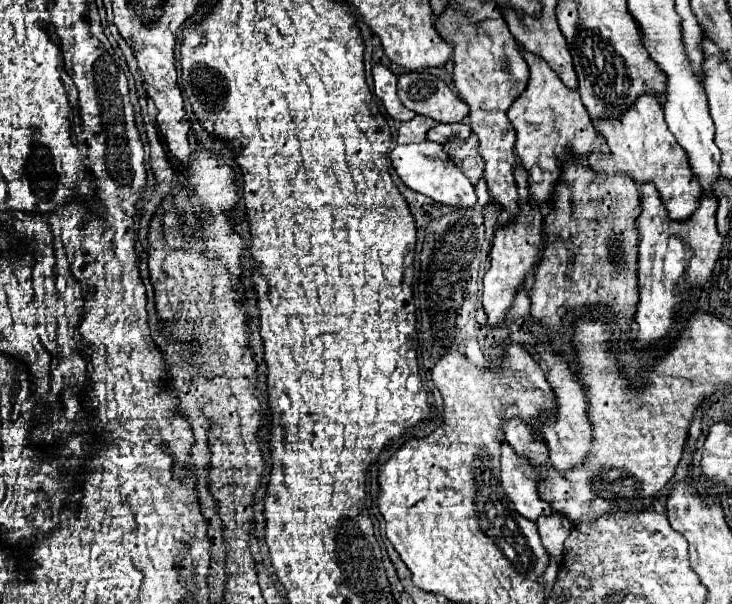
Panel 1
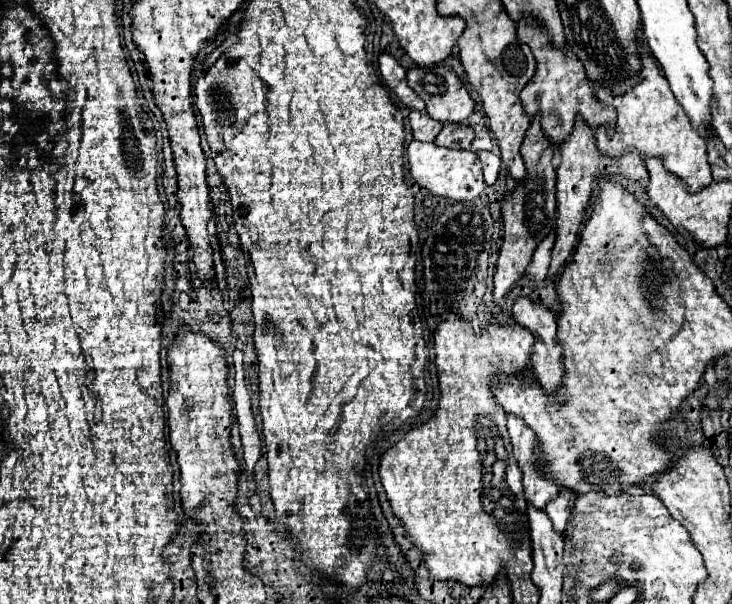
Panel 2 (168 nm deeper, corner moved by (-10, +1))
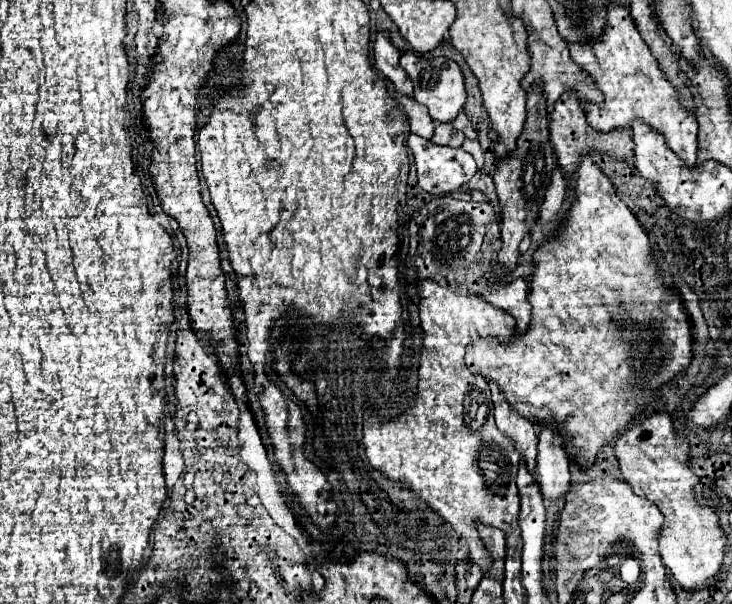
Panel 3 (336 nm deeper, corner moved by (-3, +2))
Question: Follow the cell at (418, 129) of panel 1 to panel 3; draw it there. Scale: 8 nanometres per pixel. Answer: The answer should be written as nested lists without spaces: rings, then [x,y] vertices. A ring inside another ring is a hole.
[[[403,96],[401,100],[401,106],[405,108],[405,114],[407,114],[407,120],[409,120],[409,128],[413,134],[429,140],[433,136],[433,130],[435,130],[435,124],[427,112],[427,108],[423,104],[419,104],[417,100],[413,98],[407,98]]]

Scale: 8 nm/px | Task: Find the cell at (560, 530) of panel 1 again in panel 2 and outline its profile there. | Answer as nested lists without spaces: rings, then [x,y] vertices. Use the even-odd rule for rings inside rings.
[[[560,487],[558,499],[554,499],[554,503],[546,503],[546,507],[544,507],[544,511],[548,513],[548,517],[550,517],[552,523],[554,523],[556,533],[560,533],[560,535],[562,535],[564,529],[566,529],[568,517],[570,517],[572,507],[574,507],[574,499],[576,499],[574,491],[570,491],[570,489],[566,489],[566,487]]]

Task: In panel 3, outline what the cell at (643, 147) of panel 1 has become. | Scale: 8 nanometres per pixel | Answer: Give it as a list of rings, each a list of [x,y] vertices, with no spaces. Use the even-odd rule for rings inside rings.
[[[611,2],[607,6],[607,26],[599,40],[571,44],[571,58],[593,78],[595,86],[603,92],[603,106],[587,106],[585,116],[593,130],[611,132],[615,128],[631,128],[635,120],[641,120],[663,134],[665,144],[687,164],[697,164],[697,120],[677,100],[675,88],[661,72],[657,60],[649,52],[641,38],[629,10],[623,4]]]

